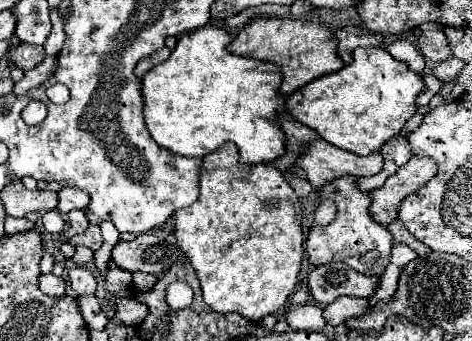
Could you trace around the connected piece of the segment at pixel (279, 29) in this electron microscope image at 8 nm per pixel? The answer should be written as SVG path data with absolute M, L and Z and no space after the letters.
M257 17L247 23L237 37L227 47L233 55L243 55L257 61L267 61L279 67L281 73L281 95L291 95L299 87L311 83L313 79L327 75L331 71L339 71L343 61L337 55L337 45L331 31L323 25L297 21L297 19L281 19L281 17Z

